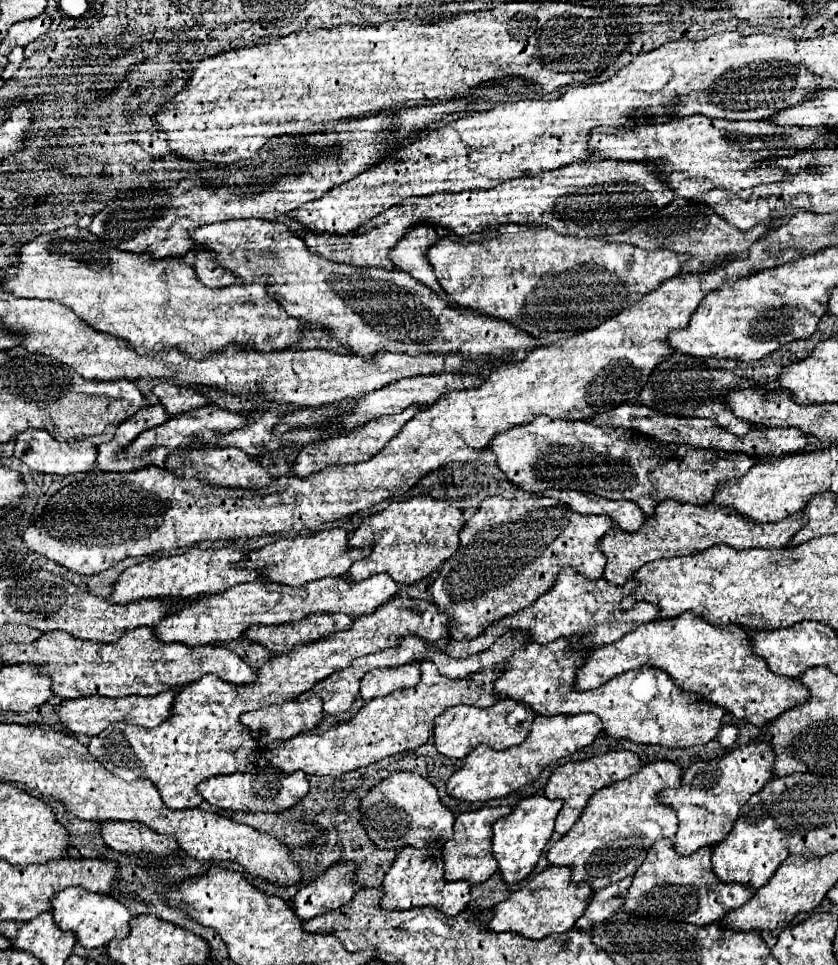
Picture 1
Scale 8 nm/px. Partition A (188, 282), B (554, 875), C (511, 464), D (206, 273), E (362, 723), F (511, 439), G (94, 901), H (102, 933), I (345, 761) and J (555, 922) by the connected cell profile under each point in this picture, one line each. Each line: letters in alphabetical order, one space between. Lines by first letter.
A
B J
C F
D
E I
G H

